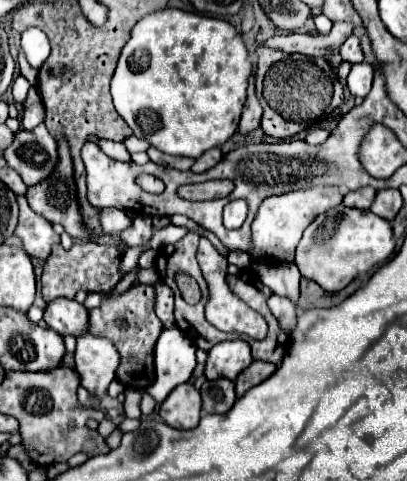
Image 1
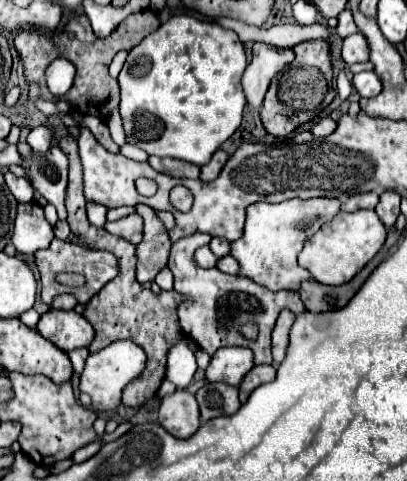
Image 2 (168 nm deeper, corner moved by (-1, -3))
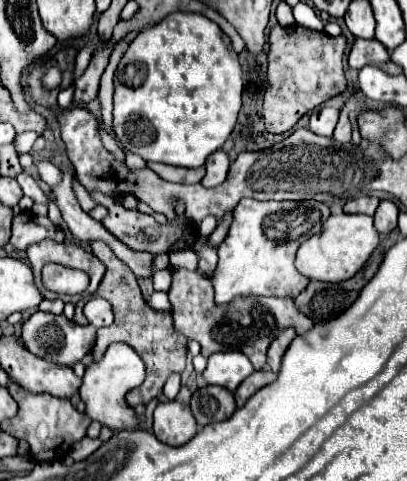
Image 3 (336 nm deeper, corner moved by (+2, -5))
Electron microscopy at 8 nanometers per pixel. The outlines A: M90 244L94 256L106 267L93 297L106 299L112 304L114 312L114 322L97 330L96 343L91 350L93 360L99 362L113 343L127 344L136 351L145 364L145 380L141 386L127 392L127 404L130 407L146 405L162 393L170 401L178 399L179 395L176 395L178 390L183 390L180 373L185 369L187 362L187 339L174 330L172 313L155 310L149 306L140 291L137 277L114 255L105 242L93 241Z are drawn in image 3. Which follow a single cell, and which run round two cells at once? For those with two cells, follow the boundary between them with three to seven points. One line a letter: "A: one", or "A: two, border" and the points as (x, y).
A: two, border (179, 373), (171, 372), (168, 375), (162, 387), (163, 392)

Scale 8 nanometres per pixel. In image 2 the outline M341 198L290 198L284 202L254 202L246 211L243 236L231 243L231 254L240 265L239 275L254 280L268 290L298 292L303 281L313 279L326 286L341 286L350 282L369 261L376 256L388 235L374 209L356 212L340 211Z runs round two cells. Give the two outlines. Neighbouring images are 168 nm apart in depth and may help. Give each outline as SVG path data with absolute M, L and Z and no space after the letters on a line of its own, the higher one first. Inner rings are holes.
M290 198L284 202L267 203L254 202L246 211L245 227L243 236L231 243L231 254L240 265L239 275L254 280L256 284L262 285L268 290L290 290L298 292L303 281L310 279L309 271L298 263L298 254L301 252L306 240L310 238L325 222L332 220L342 206L341 198Z
M374 209L340 211L306 240L298 254L299 266L309 271L310 279L316 282L331 287L341 286L350 282L382 250L388 231Z

